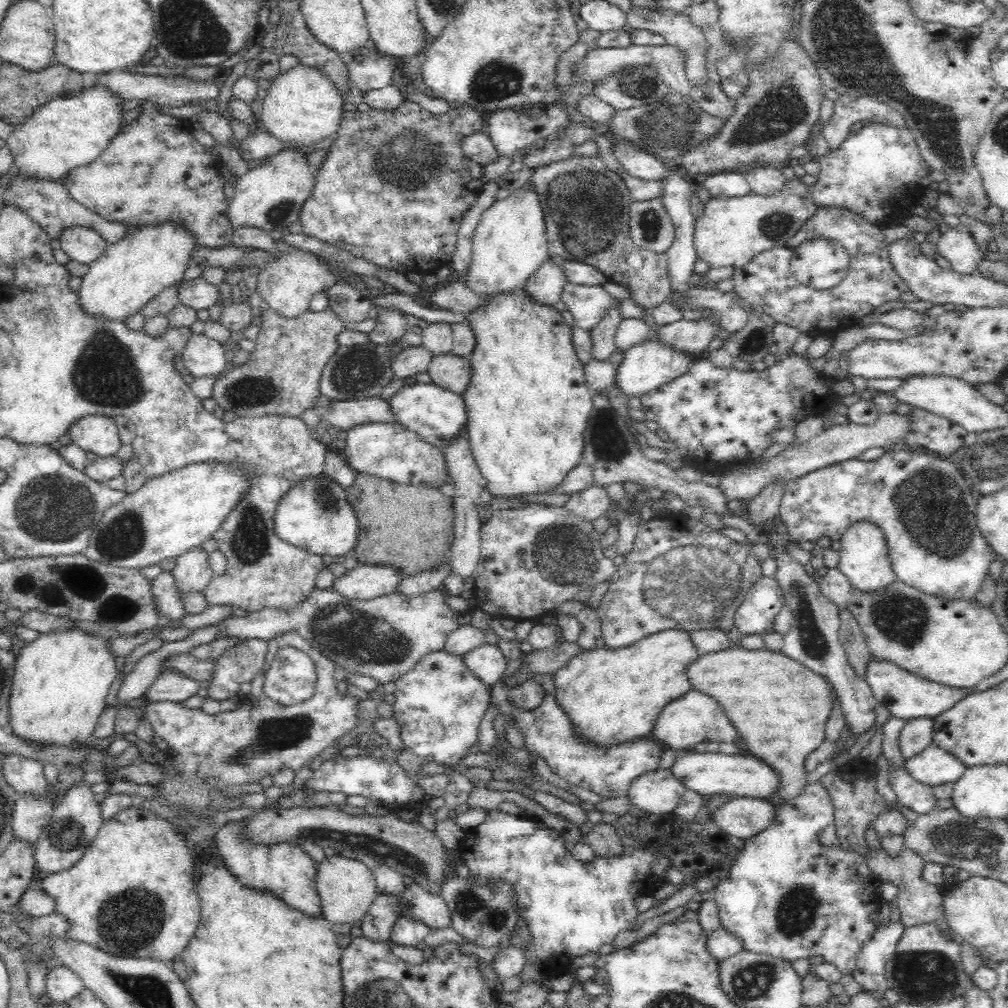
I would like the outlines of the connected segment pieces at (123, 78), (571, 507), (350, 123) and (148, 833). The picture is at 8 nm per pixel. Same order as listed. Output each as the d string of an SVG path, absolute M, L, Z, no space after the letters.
M112 70L112 72L100 74L98 78L94 78L94 86L106 86L111 91L115 98L120 98L121 101L129 101L139 99L140 101L151 101L164 108L180 107L184 104L194 102L194 100L208 100L216 98L219 93L221 79L210 80L208 82L195 82L193 79L187 78L172 78L171 76L162 75L146 75L132 74L132 72L124 72L124 70Z
M592 484L580 492L572 493L565 507L574 516L593 521L611 508L611 498L606 485Z
M404 100L394 110L370 110L370 112L344 112L341 117L338 133L328 149L327 158L317 166L314 174L314 188L310 196L304 200L299 217L302 233L317 238L322 242L336 244L342 250L351 252L354 256L362 258L385 269L394 269L398 272L415 271L434 273L441 266L449 266L450 258L456 248L456 232L461 226L465 213L471 208L477 197L482 192L482 165L467 158L462 154L461 141L469 135L483 130L486 124L486 116L478 110L470 108L462 103L452 103L452 110L448 114L432 114L410 100Z
M128 807L117 812L112 818L103 821L96 839L88 845L80 860L72 868L61 870L57 873L48 873L48 876L41 880L41 884L42 890L54 899L54 913L62 915L68 921L68 926L66 926L68 930L60 936L60 939L64 939L64 941L86 942L115 957L152 957L153 959L167 963L184 952L186 945L190 942L200 922L201 906L194 885L194 869L198 866L199 855L196 850L192 850L188 846L187 838L185 838L184 834L181 834L179 830L175 830L168 821L152 815L146 809Z

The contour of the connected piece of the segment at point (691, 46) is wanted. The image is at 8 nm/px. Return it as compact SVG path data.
M632 7L626 14L626 22L628 26L633 29L652 31L656 34L662 35L665 42L673 46L675 49L680 49L684 55L684 86L688 88L704 88L710 84L708 78L708 70L706 63L706 55L709 44L707 43L704 35L700 29L694 27L688 19L686 12L676 14L670 10L658 9L650 10L638 7Z

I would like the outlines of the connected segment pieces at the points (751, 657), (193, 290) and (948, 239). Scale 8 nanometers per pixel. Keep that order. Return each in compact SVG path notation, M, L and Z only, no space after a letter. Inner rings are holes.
M739 644L718 652L699 655L684 668L684 673L691 682L692 690L710 696L722 708L736 732L744 738L748 750L777 771L780 787L775 794L779 796L781 804L799 797L806 786L804 760L825 739L824 724L835 701L835 698L831 698L833 686L830 682L823 675L816 674L782 652L764 648L751 650Z
M200 277L189 281L182 279L176 285L178 285L178 292L176 292L178 303L194 310L216 305L220 300L218 287Z
M961 227L950 228L941 234L937 248L939 255L950 262L951 269L960 274L977 272L984 258L970 231Z

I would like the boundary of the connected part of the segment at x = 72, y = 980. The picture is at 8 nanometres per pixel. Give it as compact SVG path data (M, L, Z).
M60 965L46 973L45 993L50 1004L65 1003L68 998L76 996L85 986L82 979L68 967Z

